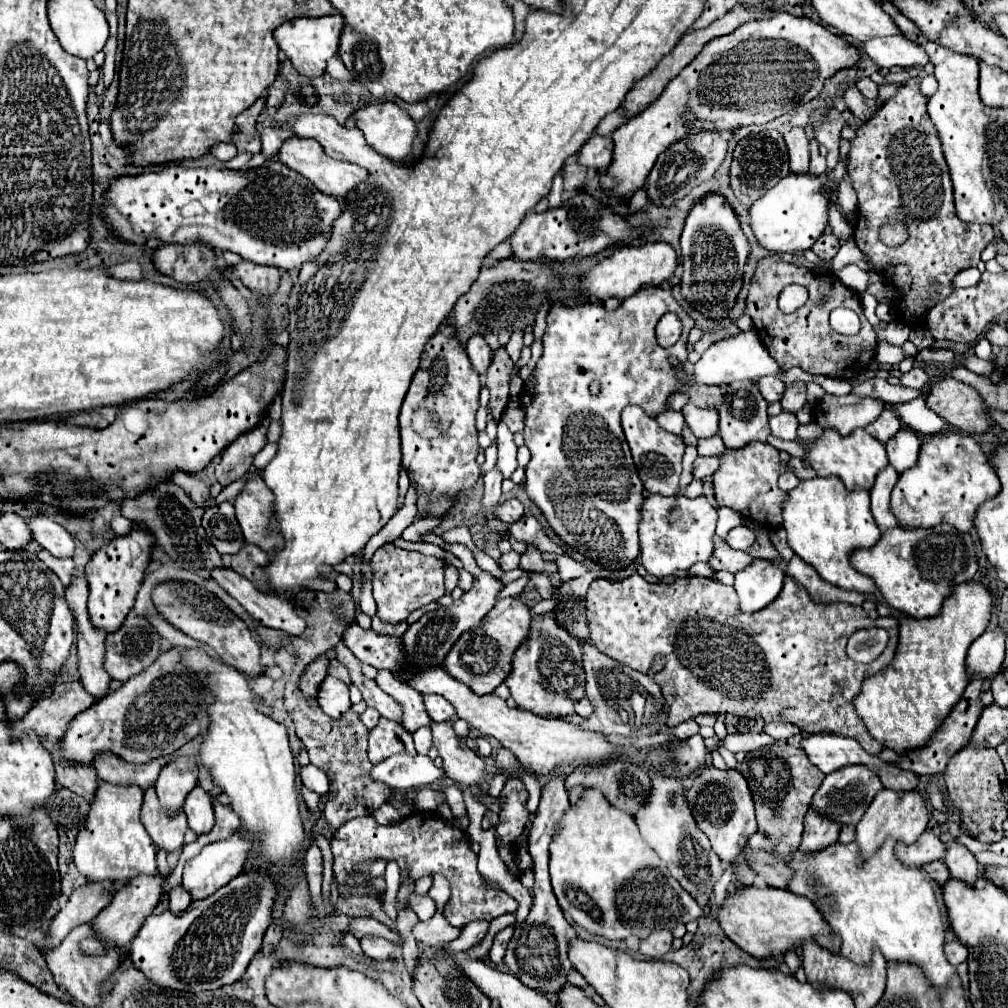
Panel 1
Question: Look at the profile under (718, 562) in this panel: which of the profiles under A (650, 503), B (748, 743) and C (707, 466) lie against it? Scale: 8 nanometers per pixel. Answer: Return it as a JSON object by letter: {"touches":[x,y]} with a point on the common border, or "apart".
{"A":{"touches":[712,548]},"B":"apart","C":"apart"}

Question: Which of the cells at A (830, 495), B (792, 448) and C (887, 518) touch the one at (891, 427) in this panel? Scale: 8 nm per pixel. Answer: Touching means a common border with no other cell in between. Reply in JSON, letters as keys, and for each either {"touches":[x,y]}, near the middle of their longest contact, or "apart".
{"A":"apart","B":"apart","C":"apart"}

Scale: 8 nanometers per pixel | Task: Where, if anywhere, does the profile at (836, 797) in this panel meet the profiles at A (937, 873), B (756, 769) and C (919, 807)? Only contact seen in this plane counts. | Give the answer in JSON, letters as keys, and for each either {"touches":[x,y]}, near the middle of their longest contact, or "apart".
{"A":"apart","B":{"touches":[816,791]},"C":{"touches":[868,806]}}

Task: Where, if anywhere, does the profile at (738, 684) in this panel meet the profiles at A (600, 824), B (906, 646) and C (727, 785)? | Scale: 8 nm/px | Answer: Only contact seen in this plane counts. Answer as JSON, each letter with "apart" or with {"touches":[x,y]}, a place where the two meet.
{"A":"apart","B":{"touches":[862,683]},"C":"apart"}

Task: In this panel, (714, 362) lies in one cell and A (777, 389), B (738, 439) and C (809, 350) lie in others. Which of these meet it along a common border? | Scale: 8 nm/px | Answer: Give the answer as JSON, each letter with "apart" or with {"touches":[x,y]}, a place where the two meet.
{"A":{"touches":[769,374]},"B":{"touches":[742,379]},"C":{"touches":[767,350]}}

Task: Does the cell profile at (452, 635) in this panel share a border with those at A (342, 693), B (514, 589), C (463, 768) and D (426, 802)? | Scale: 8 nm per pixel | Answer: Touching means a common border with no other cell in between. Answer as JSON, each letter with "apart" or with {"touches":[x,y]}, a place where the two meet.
{"A":"apart","B":{"touches":[499,592]},"C":"apart","D":"apart"}

